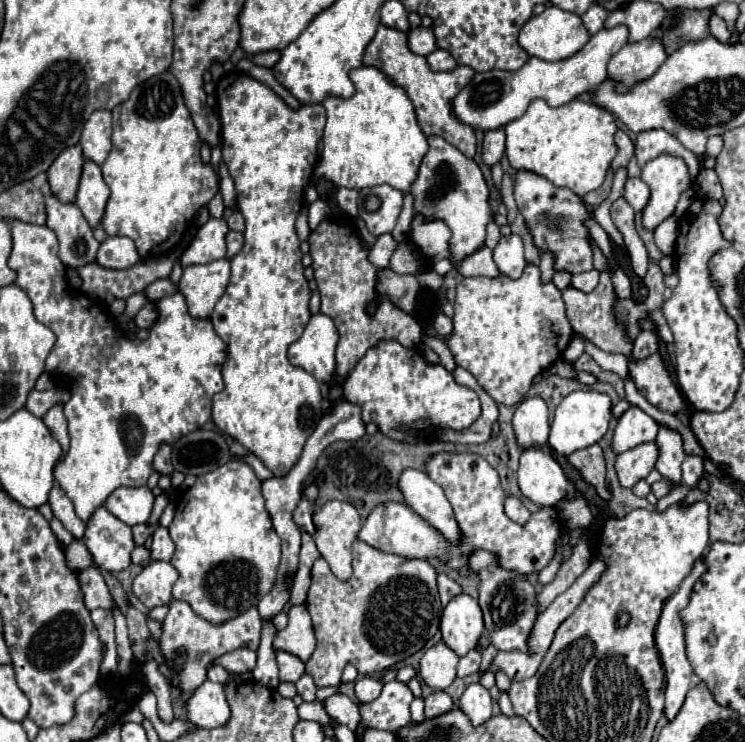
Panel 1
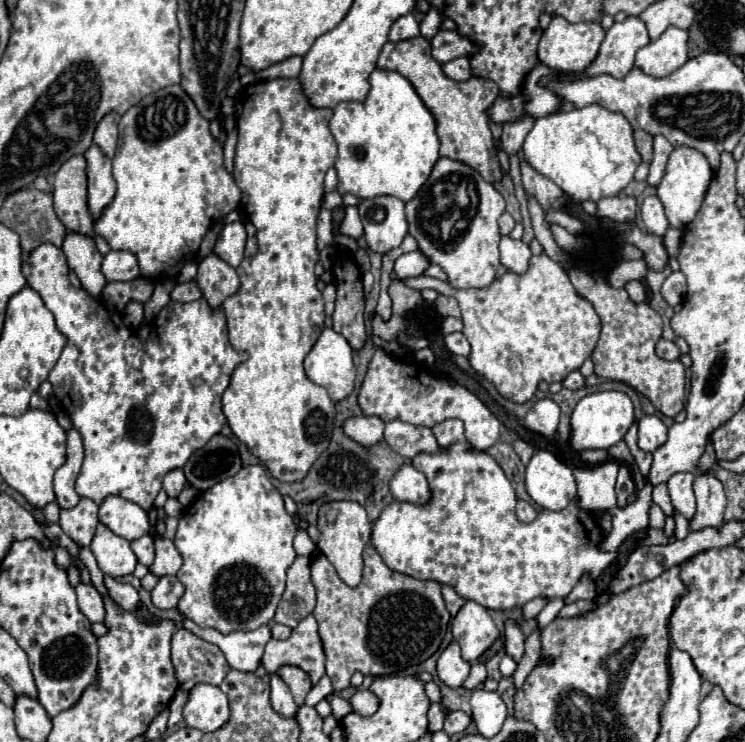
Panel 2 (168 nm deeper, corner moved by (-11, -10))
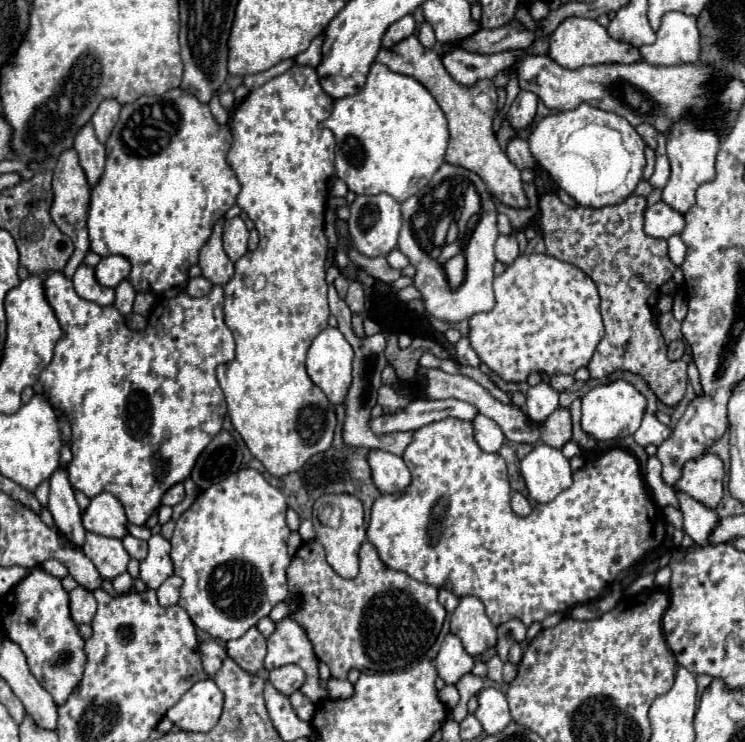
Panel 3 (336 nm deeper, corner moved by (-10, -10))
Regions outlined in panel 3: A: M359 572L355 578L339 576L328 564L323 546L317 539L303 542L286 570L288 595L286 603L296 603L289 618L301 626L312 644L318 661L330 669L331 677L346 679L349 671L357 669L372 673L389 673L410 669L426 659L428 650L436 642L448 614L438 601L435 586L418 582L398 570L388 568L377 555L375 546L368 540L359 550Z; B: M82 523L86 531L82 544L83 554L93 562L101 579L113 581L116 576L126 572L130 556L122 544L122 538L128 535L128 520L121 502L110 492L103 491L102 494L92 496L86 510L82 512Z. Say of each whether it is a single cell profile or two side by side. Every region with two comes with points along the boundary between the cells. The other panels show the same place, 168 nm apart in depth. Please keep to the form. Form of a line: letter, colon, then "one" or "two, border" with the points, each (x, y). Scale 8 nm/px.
A: one
B: two, border (86, 532), (90, 531), (121, 539)

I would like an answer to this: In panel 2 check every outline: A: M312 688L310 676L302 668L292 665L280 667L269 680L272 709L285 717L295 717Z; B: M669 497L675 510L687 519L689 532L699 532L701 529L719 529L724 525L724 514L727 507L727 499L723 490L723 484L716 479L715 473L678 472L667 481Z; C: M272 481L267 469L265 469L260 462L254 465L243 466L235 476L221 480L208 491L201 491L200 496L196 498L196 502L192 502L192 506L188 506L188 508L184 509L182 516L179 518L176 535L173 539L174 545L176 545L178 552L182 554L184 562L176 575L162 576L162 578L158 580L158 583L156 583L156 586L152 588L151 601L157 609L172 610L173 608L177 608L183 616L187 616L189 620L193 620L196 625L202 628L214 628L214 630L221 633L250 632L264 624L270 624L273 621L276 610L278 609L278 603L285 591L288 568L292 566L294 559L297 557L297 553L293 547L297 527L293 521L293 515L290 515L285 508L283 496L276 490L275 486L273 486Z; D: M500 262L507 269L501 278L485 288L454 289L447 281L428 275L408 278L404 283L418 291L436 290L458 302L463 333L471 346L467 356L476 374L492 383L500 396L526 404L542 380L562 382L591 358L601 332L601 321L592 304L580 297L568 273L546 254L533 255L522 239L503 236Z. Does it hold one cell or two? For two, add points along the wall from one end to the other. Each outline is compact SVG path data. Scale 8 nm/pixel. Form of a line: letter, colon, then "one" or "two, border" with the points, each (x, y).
A: two, border (275, 672), (288, 687), (292, 698), (299, 706)
B: two, border (697, 474), (692, 481), (692, 490), (696, 504), (695, 512), (687, 521)
C: two, border (175, 575), (184, 587), (184, 591), (177, 602), (177, 607)
D: two, border (532, 254), (528, 267), (523, 273), (507, 271)

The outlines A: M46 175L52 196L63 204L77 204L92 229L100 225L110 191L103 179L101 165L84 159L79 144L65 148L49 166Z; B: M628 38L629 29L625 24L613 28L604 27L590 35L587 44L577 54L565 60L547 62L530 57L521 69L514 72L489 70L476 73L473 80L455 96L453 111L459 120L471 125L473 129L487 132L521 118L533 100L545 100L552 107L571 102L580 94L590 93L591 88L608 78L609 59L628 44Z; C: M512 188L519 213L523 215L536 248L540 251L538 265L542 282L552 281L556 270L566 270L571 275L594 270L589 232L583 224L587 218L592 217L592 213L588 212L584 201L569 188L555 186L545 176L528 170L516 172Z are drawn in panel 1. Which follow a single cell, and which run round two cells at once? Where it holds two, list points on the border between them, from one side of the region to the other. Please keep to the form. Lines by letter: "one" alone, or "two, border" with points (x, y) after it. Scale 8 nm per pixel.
A: two, border (84, 159), (78, 181), (74, 203)
B: one
C: two, border (540, 253), (548, 249), (554, 254), (553, 267), (555, 270)

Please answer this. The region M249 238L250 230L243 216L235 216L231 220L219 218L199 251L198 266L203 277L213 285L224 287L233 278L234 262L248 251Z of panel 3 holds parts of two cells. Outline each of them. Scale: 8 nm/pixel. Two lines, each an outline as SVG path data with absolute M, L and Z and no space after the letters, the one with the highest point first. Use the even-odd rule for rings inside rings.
M235 216L225 221L223 247L233 263L248 251L249 238L250 230L245 225L243 216Z
M219 218L211 236L199 251L198 266L201 267L203 277L210 280L213 285L224 287L234 273L234 263L229 259L223 247L223 234L225 218Z

